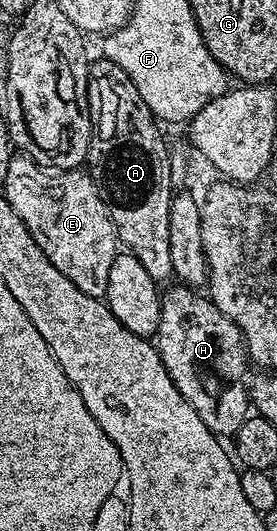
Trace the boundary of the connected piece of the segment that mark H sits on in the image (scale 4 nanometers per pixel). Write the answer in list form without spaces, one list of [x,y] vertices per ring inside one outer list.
[[[171,284],[161,294],[161,298],[162,310],[156,334],[156,348],[160,359],[172,383],[176,383],[176,391],[180,391],[180,395],[194,408],[196,415],[200,415],[200,419],[204,419],[207,427],[219,438],[229,438],[245,423],[252,409],[246,377],[248,356],[241,329],[213,304],[205,292],[191,289],[189,285]]]

